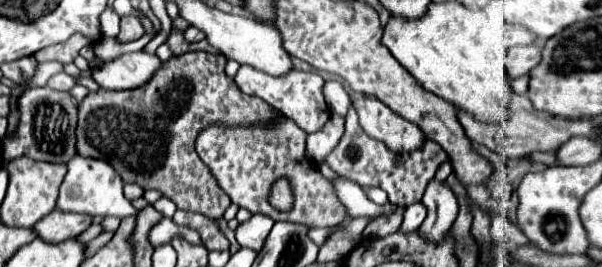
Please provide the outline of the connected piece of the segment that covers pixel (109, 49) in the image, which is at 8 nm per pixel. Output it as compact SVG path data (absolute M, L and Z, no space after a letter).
M156 31L154 34L146 34L140 38L140 40L134 40L134 42L126 42L126 44L122 44L122 42L118 42L116 38L108 38L108 36L104 36L100 42L96 42L94 44L94 52L96 52L96 56L98 58L102 58L102 60L114 60L114 58L118 58L118 56L122 56L122 54L128 54L128 52L138 52L138 50L142 50L148 42L156 35L159 31Z

